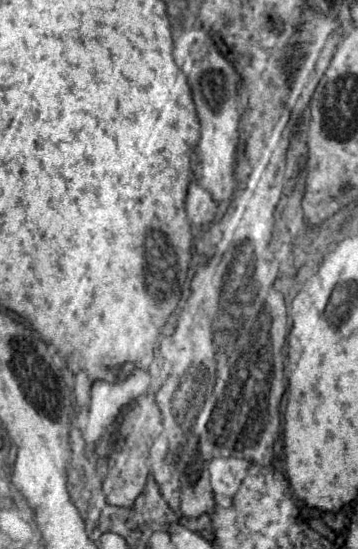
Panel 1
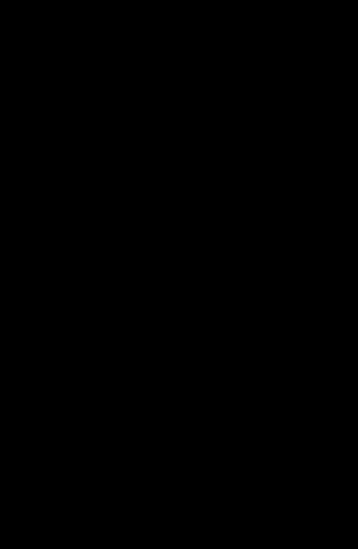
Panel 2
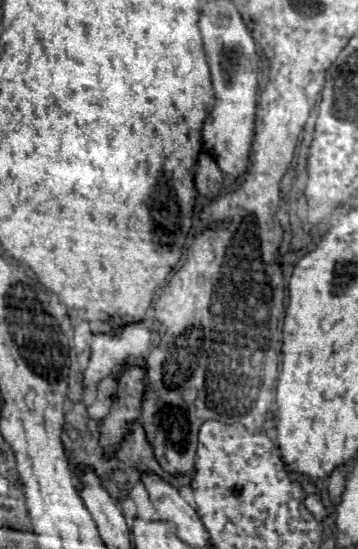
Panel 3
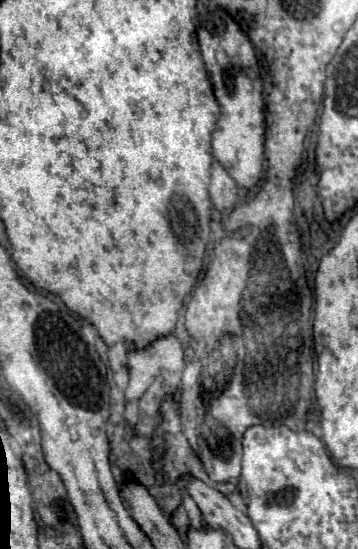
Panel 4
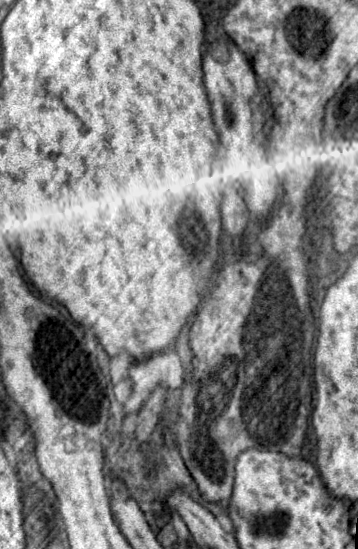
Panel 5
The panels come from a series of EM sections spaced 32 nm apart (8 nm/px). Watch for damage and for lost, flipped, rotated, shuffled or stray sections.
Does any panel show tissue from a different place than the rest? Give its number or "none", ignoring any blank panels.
none

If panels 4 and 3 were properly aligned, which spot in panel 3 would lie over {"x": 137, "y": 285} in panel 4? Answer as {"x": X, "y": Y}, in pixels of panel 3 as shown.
{"x": 111, "y": 265}

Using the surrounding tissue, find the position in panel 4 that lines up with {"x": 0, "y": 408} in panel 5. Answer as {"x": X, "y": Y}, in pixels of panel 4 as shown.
{"x": 2, "y": 403}

